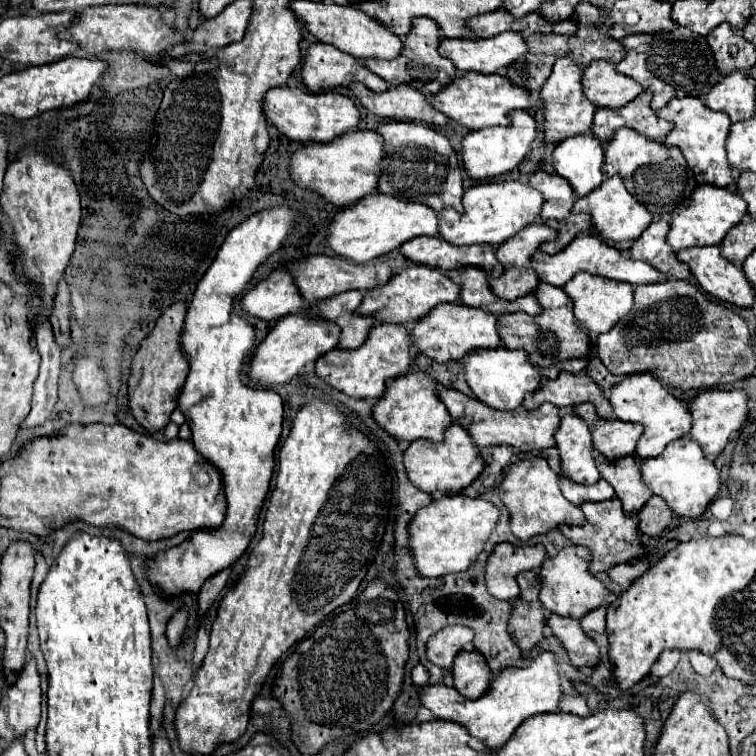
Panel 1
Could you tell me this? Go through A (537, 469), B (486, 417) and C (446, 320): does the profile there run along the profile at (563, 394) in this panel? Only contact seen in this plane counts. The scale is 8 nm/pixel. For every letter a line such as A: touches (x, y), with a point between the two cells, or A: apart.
A: apart
B: touches (540, 405)
C: apart

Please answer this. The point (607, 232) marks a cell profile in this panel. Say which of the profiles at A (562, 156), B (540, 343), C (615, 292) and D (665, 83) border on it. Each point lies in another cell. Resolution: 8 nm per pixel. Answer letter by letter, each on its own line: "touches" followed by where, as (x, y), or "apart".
A: touches (591, 190)
B: apart
C: apart
D: apart

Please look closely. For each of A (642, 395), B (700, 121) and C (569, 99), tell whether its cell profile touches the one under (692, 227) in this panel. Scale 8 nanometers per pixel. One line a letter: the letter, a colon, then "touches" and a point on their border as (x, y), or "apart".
A: apart
B: touches (712, 184)
C: apart

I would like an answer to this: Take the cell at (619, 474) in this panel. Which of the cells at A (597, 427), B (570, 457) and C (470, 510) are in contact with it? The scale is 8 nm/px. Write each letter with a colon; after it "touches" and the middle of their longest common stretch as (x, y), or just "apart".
A: touches (615, 458)
B: touches (597, 467)
C: apart

